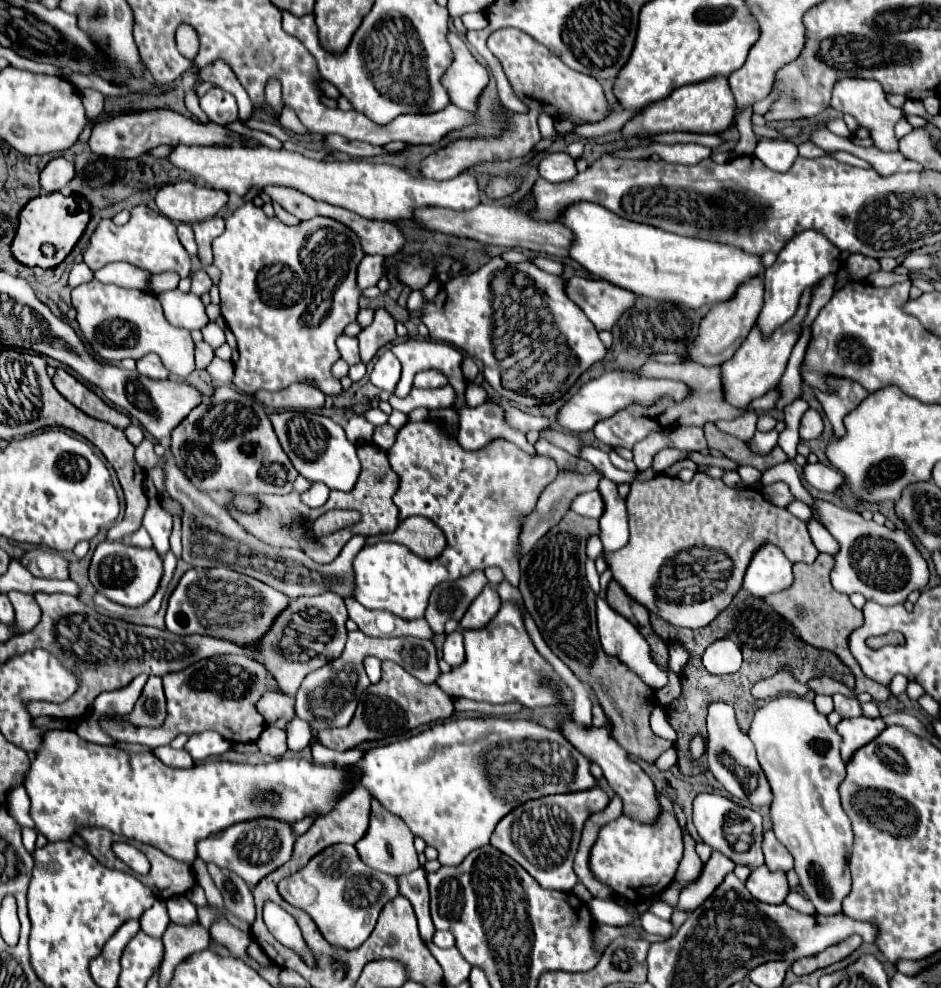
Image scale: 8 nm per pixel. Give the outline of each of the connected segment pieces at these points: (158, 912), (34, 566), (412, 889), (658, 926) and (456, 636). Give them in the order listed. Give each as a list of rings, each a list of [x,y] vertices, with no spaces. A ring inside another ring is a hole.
[[[156,900],[154,906],[142,914],[140,924],[142,924],[142,930],[146,930],[146,934],[160,938],[164,934],[166,926],[170,924],[168,912],[166,912],[166,902],[164,900]]]
[[[34,548],[24,554],[24,568],[32,572],[38,578],[58,578],[58,580],[68,580],[68,560],[60,556],[58,552],[52,550],[40,550]]]
[[[418,868],[406,876],[400,876],[400,892],[404,898],[410,900],[410,904],[414,906],[416,918],[418,918],[418,928],[420,928],[420,936],[422,940],[432,940],[434,934],[434,924],[430,918],[430,894],[428,894],[428,884],[426,884],[426,870]]]
[[[644,912],[640,916],[640,924],[648,934],[660,934],[660,936],[670,936],[674,932],[674,926],[658,916],[654,916],[652,912]]]
[[[456,630],[452,632],[446,642],[444,642],[444,660],[450,666],[460,666],[464,662],[464,642],[462,642],[462,632]]]

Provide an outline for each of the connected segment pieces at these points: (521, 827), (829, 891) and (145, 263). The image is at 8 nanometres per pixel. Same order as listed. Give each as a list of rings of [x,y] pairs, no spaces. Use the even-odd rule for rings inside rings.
[[[598,786],[584,792],[554,794],[530,800],[514,808],[498,822],[498,828],[494,830],[490,844],[506,856],[510,856],[512,860],[516,860],[532,878],[536,878],[536,882],[542,888],[570,892],[578,882],[572,864],[578,850],[582,826],[592,814],[604,810],[608,802],[608,794]]]
[[[780,696],[762,706],[752,720],[750,740],[756,746],[758,762],[772,786],[772,828],[776,838],[794,856],[794,870],[818,914],[830,916],[842,910],[842,900],[850,892],[846,868],[852,848],[850,818],[840,806],[838,786],[846,778],[840,758],[840,736],[816,706],[800,696]]]
[[[136,206],[130,222],[124,226],[112,226],[110,220],[102,220],[92,234],[88,248],[84,250],[84,262],[90,270],[98,270],[110,262],[128,262],[138,268],[146,268],[152,274],[172,270],[180,274],[180,278],[190,276],[190,256],[176,236],[174,222],[148,206]]]

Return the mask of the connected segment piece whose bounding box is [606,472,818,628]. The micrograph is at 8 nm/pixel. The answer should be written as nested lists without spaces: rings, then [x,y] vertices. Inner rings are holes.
[[[696,472],[694,478],[684,484],[680,478],[674,478],[674,476],[668,476],[668,474],[656,474],[654,478],[646,480],[646,482],[632,482],[632,488],[630,488],[630,494],[626,498],[628,502],[628,512],[630,512],[630,540],[624,548],[620,548],[618,552],[612,552],[612,554],[606,554],[606,562],[610,564],[612,568],[612,574],[614,574],[614,580],[618,580],[622,584],[622,588],[634,598],[638,600],[642,606],[646,606],[650,612],[662,616],[666,622],[674,624],[674,626],[680,626],[680,628],[702,628],[706,624],[710,624],[730,602],[732,598],[736,596],[736,592],[742,588],[742,580],[744,580],[744,574],[746,574],[746,568],[756,552],[756,548],[760,548],[762,544],[774,544],[778,546],[784,556],[790,560],[790,562],[814,562],[816,556],[818,556],[818,550],[816,546],[812,544],[812,538],[808,534],[808,528],[804,522],[800,522],[796,516],[792,516],[788,510],[784,508],[778,508],[774,506],[772,502],[768,502],[758,490],[754,488],[746,488],[746,490],[734,490],[734,488],[728,488],[720,478],[712,478],[704,472]],[[734,516],[736,516],[736,564],[734,564]]]

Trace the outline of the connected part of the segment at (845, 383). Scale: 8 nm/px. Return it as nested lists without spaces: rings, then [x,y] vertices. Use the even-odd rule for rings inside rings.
[[[826,378],[826,384],[832,388],[830,392],[822,392],[822,390],[814,390],[818,402],[822,404],[832,428],[834,428],[834,436],[842,438],[846,434],[844,430],[844,416],[848,412],[852,412],[866,396],[868,392],[854,380],[846,380],[846,378]]]

